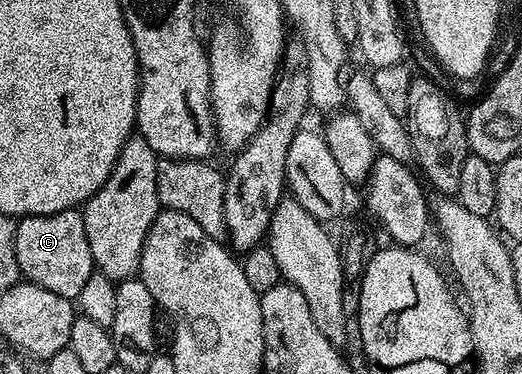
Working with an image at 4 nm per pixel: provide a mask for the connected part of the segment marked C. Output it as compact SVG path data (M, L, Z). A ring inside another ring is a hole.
M81 209L21 219L16 228L16 260L23 279L35 282L40 288L48 288L48 292L56 292L56 296L76 300L81 288L96 271Z

